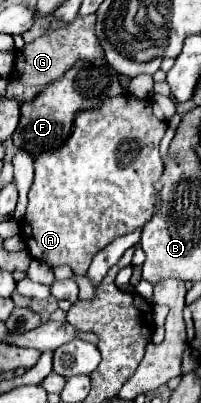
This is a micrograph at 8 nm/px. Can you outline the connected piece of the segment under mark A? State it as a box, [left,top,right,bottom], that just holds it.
[21,95,166,275]

